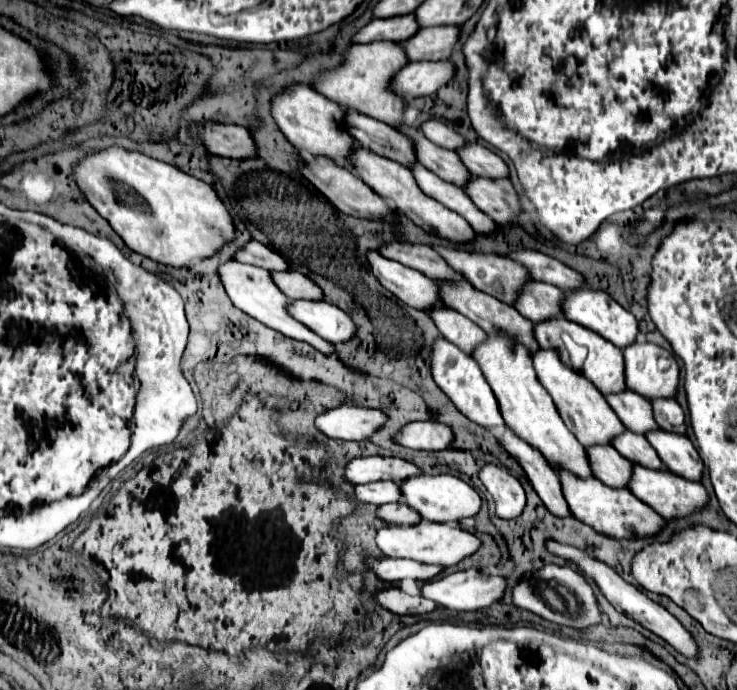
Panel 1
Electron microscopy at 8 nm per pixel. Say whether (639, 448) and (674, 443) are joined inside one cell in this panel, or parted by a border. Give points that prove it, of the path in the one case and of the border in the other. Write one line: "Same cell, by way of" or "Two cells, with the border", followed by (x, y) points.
Two cells, with the border (646, 436), (650, 447), (657, 451), (666, 469)

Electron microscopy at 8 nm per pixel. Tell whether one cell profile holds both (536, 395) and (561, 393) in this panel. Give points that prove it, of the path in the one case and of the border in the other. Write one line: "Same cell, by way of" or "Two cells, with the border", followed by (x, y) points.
Two cells, with the border (532, 357), (537, 380), (541, 382), (543, 388), (547, 390), (549, 396), (553, 399), (565, 426), (586, 449)

